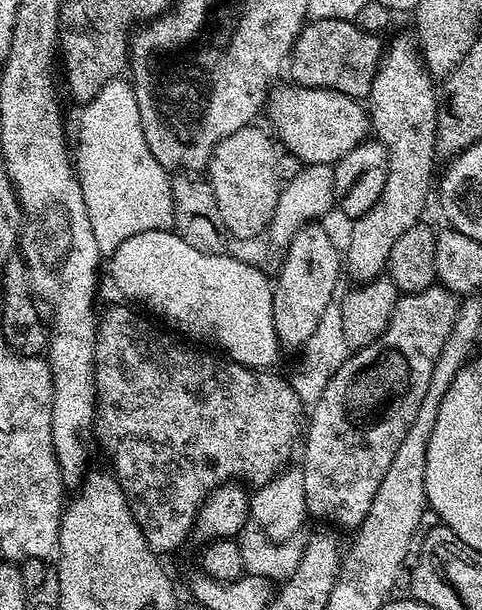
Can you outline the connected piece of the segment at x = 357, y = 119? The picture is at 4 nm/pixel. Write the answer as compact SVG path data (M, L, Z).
M278 83L270 91L267 116L269 112L269 120L274 128L272 131L284 151L297 157L302 165L334 165L351 154L355 146L365 143L371 125L366 105L360 99L339 94L330 88L303 88L300 84L284 83Z

